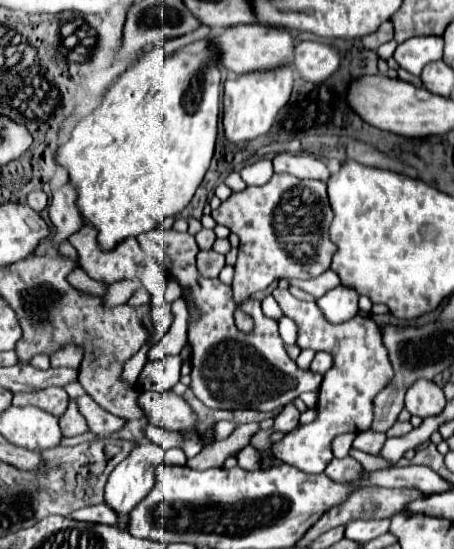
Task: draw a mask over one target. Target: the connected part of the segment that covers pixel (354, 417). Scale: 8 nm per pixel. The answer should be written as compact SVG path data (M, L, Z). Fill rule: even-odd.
M276 289L272 295L278 301L282 313L298 325L296 345L300 349L312 349L316 353L326 351L334 359L334 365L324 373L318 391L318 419L290 431L282 441L272 445L272 453L276 459L282 459L284 463L294 465L304 473L322 473L334 457L330 443L336 435L362 433L370 427L374 395L378 395L378 391L386 387L394 371L390 367L386 347L382 347L380 329L372 319L358 313L346 323L330 323L316 307L316 303L300 301L292 297L286 289Z

